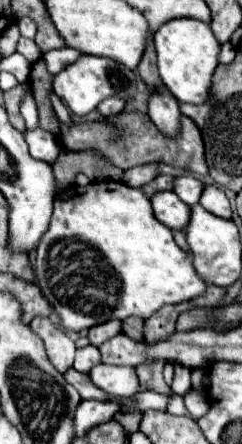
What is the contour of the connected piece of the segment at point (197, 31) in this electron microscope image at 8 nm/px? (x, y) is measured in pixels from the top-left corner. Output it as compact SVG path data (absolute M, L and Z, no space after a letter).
M194 17L172 19L154 33L154 47L158 55L158 73L172 95L182 103L204 103L210 93L210 77L218 65L220 53L220 43L214 39L210 27Z

